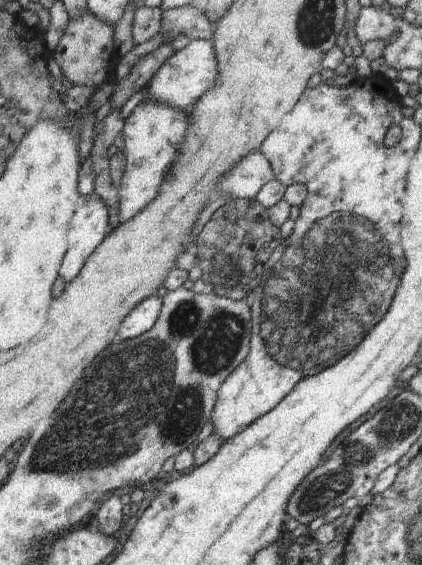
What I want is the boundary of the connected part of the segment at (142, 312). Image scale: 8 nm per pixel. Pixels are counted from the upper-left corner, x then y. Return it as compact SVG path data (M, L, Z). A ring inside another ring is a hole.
M157 295L148 296L140 302L132 312L130 316L122 322L118 334L129 340L130 338L136 338L141 336L144 332L148 332L150 328L154 327L160 310L162 309L162 300Z

